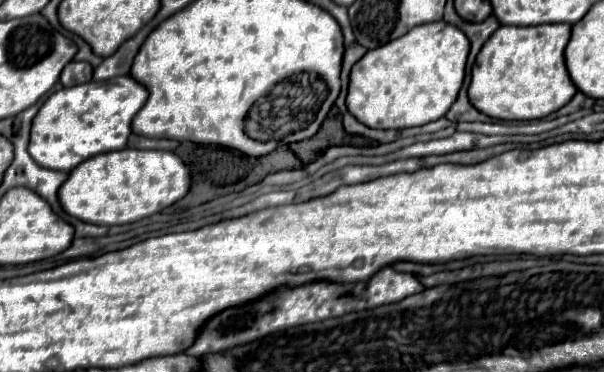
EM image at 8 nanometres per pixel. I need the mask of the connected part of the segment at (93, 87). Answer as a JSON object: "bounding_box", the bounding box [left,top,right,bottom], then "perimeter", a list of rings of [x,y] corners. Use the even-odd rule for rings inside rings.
{"bounding_box":[28,77,146,171],"perimeter":[[[112,77],[60,89],[44,101],[32,121],[28,151],[40,167],[72,171],[94,155],[124,149],[132,135],[132,119],[146,101],[146,87],[132,77]]]}

